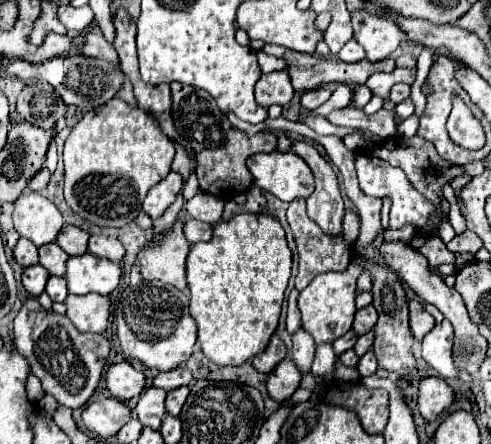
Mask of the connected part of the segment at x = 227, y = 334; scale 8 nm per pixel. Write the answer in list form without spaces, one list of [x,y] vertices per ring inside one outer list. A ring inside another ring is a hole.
[[[234,215],[228,223],[216,225],[216,237],[208,243],[194,243],[188,255],[188,287],[192,293],[190,315],[198,323],[202,353],[216,365],[242,365],[268,347],[278,327],[284,291],[290,279],[290,249],[282,225],[272,215]]]

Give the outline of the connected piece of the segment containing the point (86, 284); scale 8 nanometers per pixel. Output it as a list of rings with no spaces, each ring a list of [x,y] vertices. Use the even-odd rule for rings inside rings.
[[[84,253],[68,259],[64,279],[68,281],[68,291],[74,295],[110,295],[120,283],[120,267],[114,261]]]

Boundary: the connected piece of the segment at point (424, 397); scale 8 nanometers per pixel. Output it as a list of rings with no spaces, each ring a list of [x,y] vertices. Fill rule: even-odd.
[[[424,377],[418,391],[418,409],[426,421],[436,421],[454,401],[454,391],[440,377]]]

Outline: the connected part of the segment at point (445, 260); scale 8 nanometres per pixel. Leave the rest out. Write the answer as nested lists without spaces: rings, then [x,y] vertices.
[[[432,237],[432,241],[426,241],[420,247],[420,253],[428,259],[431,268],[436,268],[442,264],[455,264],[455,255],[446,249],[440,237]]]

